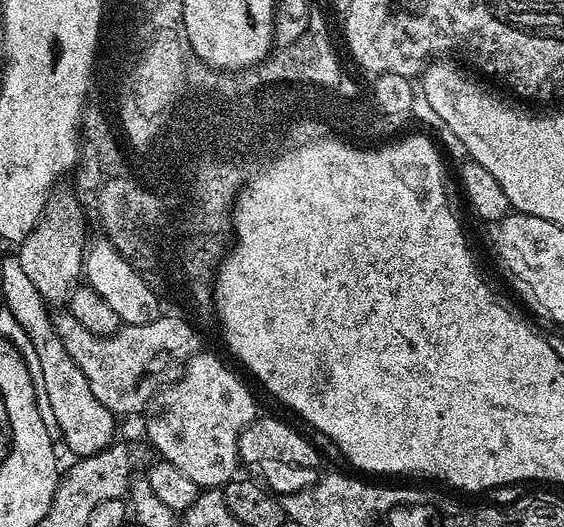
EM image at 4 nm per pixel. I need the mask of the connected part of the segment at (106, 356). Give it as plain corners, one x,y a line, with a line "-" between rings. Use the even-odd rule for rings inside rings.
65,309
54,310
52,317
55,333
59,333
59,341
63,341
67,353
71,353
71,361
75,361
79,369
83,369
83,377
87,377
91,385
91,393
95,393
99,405
103,405
115,417
137,415
149,402
152,404
158,392
168,387
169,384
176,383
181,378
181,374
185,372
185,366
193,360
194,355
202,350
201,339
197,336
195,329
197,327
189,319
190,324
177,315
161,313
150,323
123,325
113,335
91,333
91,329
85,329
83,325
79,325
79,321
75,321
75,317

